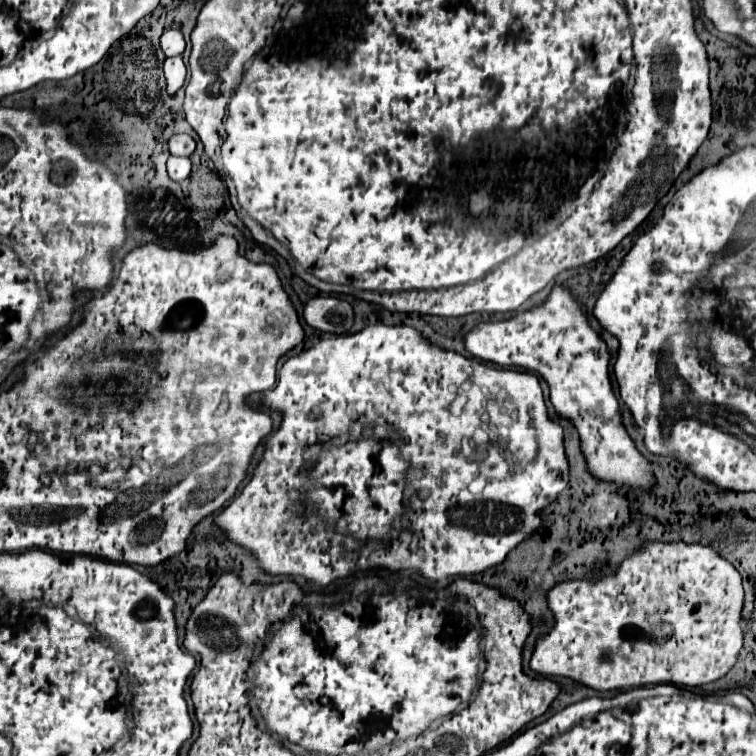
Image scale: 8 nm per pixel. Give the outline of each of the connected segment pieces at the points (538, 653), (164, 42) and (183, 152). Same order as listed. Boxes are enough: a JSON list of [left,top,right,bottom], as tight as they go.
[[530,542,744,692],[160,30,186,56],[168,134,194,156]]

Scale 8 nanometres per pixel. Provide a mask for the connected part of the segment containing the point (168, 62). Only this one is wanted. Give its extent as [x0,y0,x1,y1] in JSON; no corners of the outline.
[164,58,186,96]

